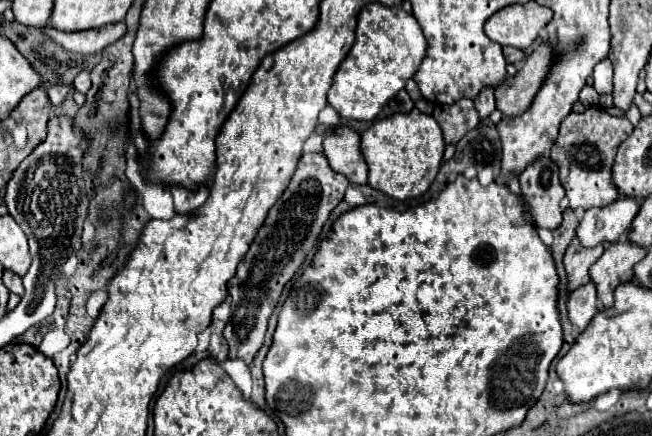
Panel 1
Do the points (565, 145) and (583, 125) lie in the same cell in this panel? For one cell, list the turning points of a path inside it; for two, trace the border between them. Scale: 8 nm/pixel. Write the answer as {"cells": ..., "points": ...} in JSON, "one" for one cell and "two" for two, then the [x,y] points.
{"cells":"one","points":[[574,135]]}

